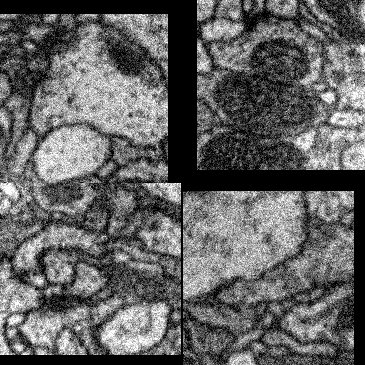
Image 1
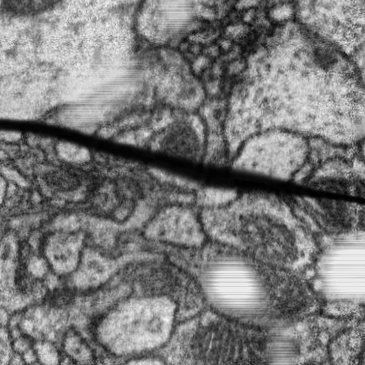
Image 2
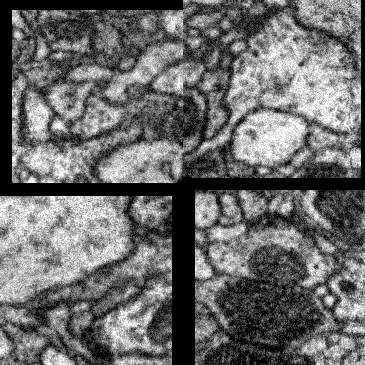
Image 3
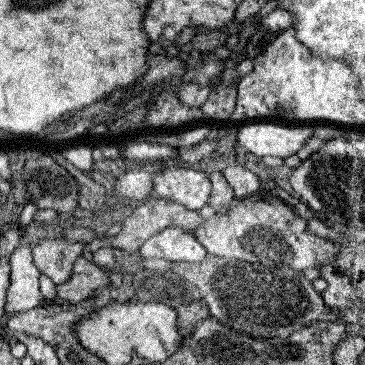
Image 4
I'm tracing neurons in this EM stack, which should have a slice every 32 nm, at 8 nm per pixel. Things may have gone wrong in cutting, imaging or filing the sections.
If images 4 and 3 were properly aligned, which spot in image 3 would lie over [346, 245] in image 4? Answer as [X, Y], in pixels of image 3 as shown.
[357, 264]

